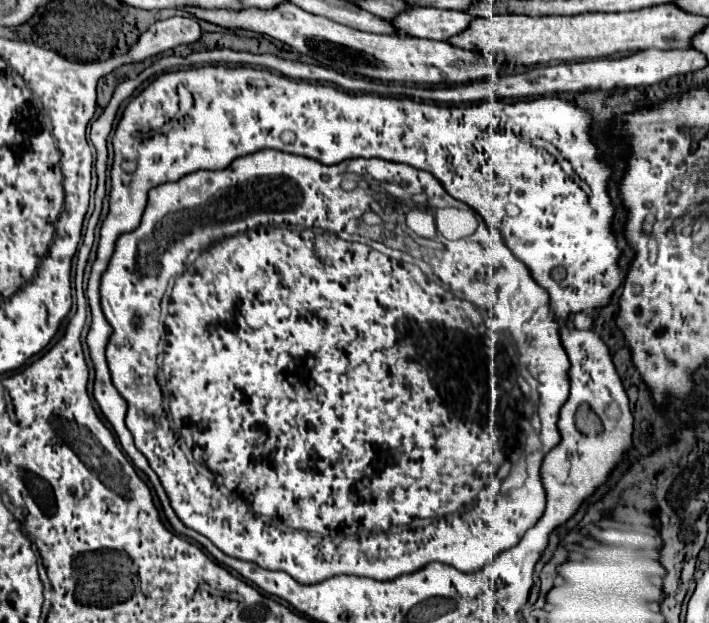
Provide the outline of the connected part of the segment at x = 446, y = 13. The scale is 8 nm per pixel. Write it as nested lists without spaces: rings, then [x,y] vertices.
[[[412,8],[402,12],[392,22],[408,36],[430,38],[430,40],[450,40],[452,36],[464,32],[474,20],[472,14],[460,10],[440,10],[440,8]]]

